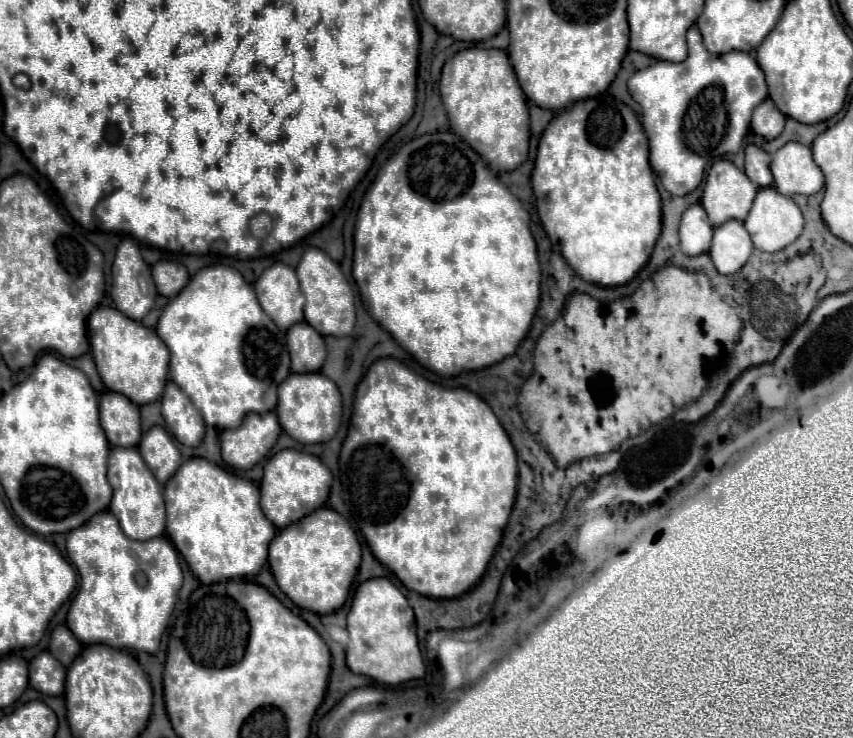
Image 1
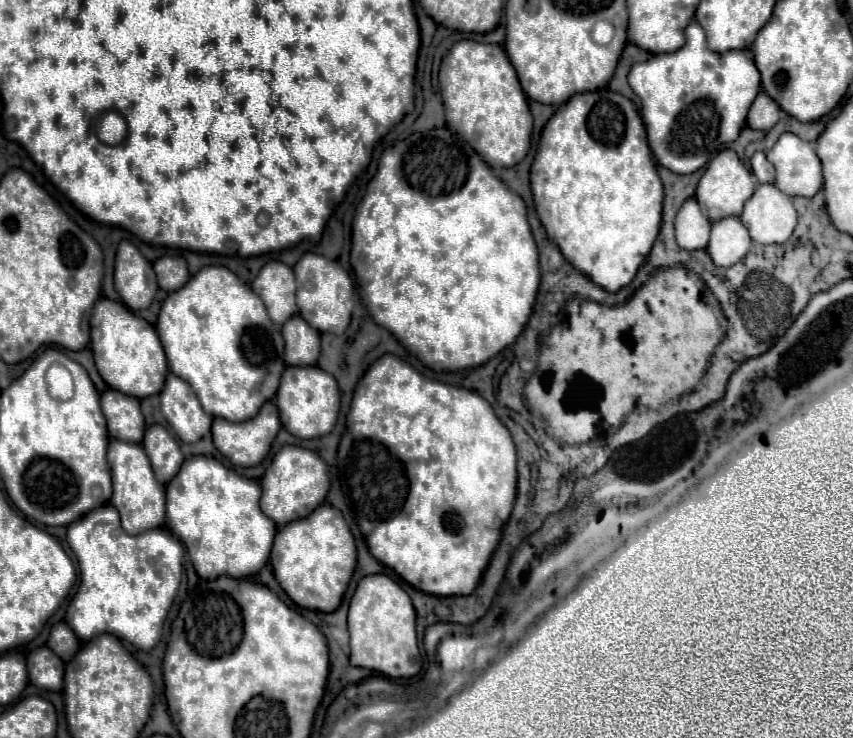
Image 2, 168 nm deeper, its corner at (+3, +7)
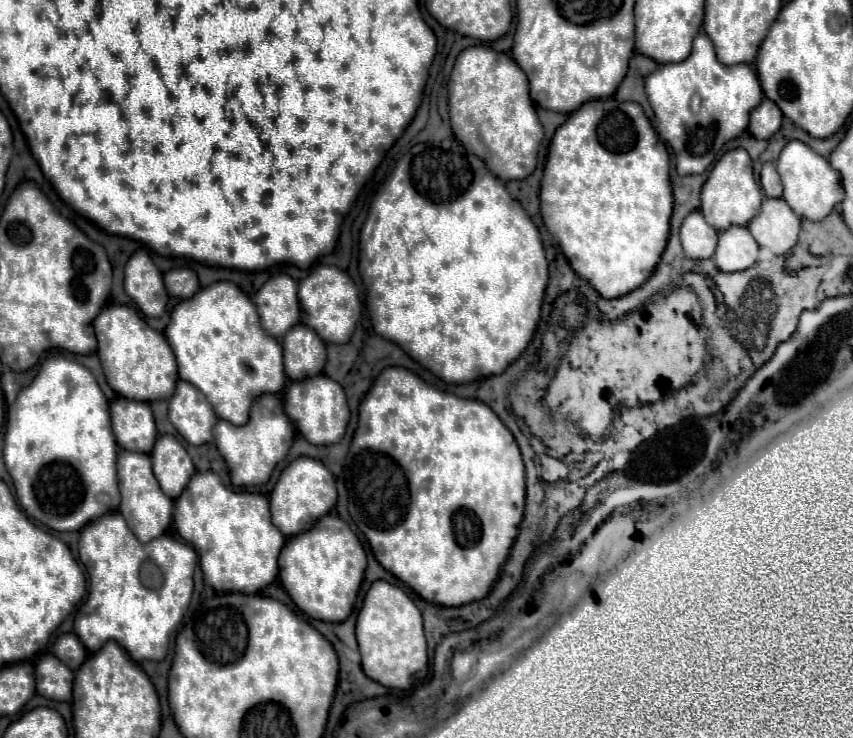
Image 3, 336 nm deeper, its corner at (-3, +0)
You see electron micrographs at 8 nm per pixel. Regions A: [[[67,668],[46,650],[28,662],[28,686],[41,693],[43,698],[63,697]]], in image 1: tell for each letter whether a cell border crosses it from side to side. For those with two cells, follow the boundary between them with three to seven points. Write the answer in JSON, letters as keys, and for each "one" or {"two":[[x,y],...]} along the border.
{"A":"one"}

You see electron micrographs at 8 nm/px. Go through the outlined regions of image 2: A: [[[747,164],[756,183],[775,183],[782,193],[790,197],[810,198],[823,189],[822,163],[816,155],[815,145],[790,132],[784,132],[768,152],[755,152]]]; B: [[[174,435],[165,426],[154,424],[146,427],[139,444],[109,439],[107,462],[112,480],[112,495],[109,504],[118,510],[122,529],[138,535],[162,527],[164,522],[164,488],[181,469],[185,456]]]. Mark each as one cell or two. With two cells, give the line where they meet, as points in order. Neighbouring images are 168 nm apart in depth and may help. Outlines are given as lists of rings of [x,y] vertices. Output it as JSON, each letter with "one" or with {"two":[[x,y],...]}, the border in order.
{"A":{"two":[[765,152],[768,161],[773,166],[775,182]]},"B":{"two":[[141,443],[154,476],[164,485]]}}

